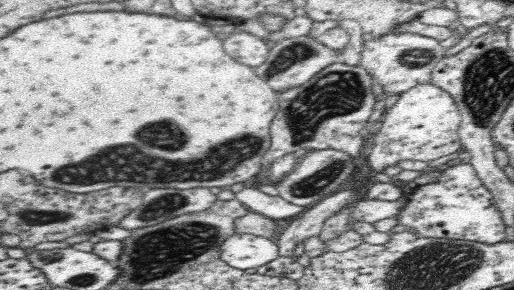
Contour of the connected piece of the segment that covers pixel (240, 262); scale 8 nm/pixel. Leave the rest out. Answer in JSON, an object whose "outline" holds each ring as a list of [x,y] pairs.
{"outline":[[[234,233],[219,246],[218,259],[242,271],[256,269],[279,256],[274,239],[248,233]]]}

